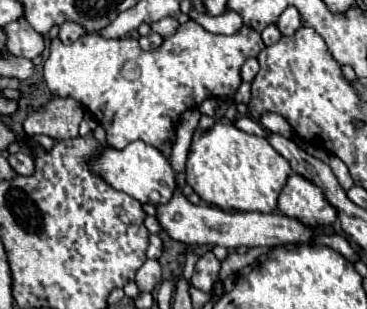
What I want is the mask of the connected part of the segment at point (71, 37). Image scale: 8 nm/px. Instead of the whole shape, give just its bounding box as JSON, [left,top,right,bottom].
[58,22,86,42]

